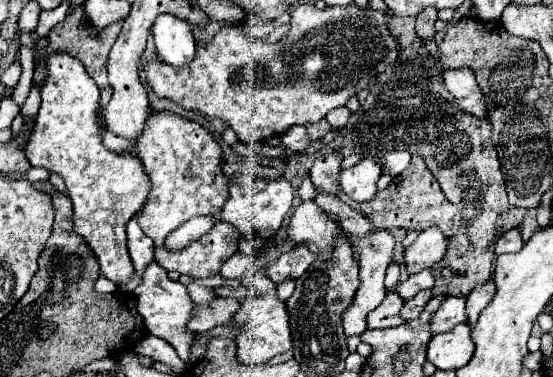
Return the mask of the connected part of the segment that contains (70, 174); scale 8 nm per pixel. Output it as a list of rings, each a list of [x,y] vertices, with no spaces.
[[[54,52],[46,64],[50,72],[40,90],[42,106],[26,146],[26,158],[32,166],[42,166],[64,180],[74,204],[74,230],[94,250],[100,274],[122,288],[134,278],[134,264],[126,248],[126,224],[142,210],[150,192],[144,166],[138,158],[118,156],[100,144],[102,122],[96,116],[100,90],[86,74],[82,62],[64,52]]]

